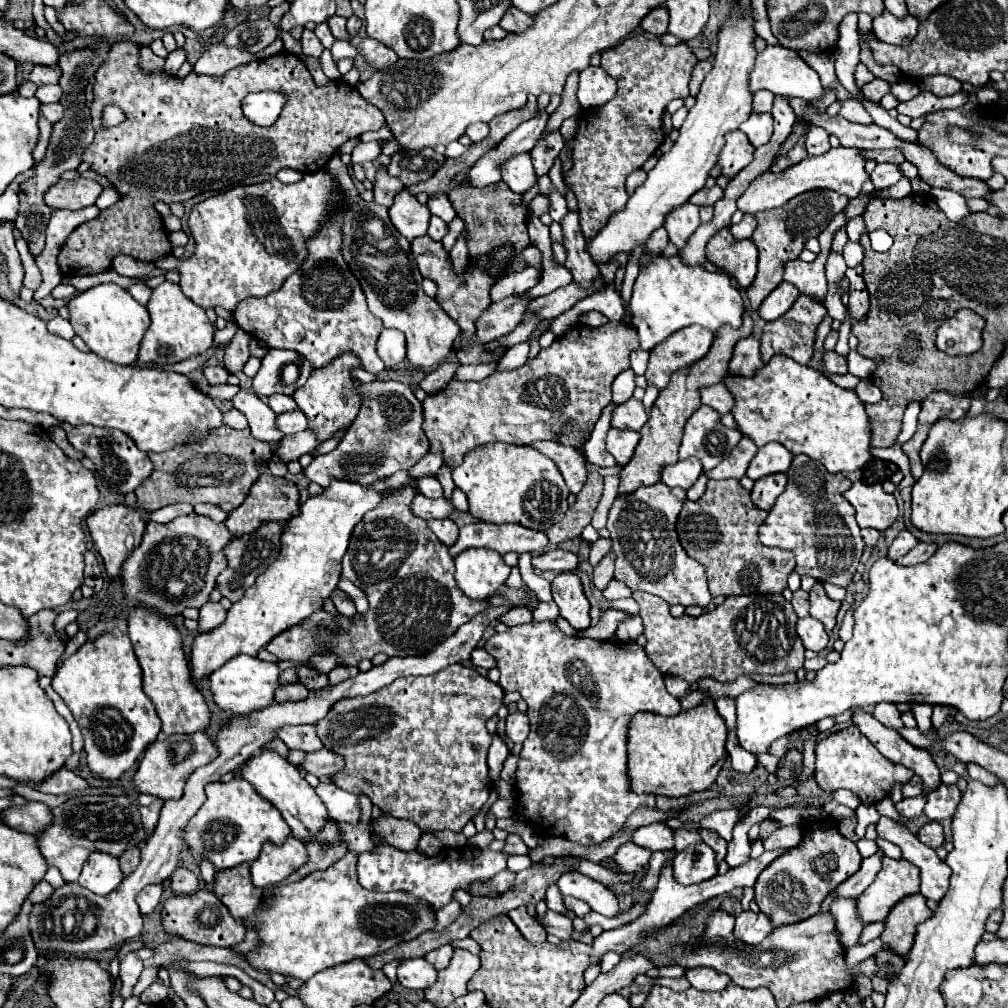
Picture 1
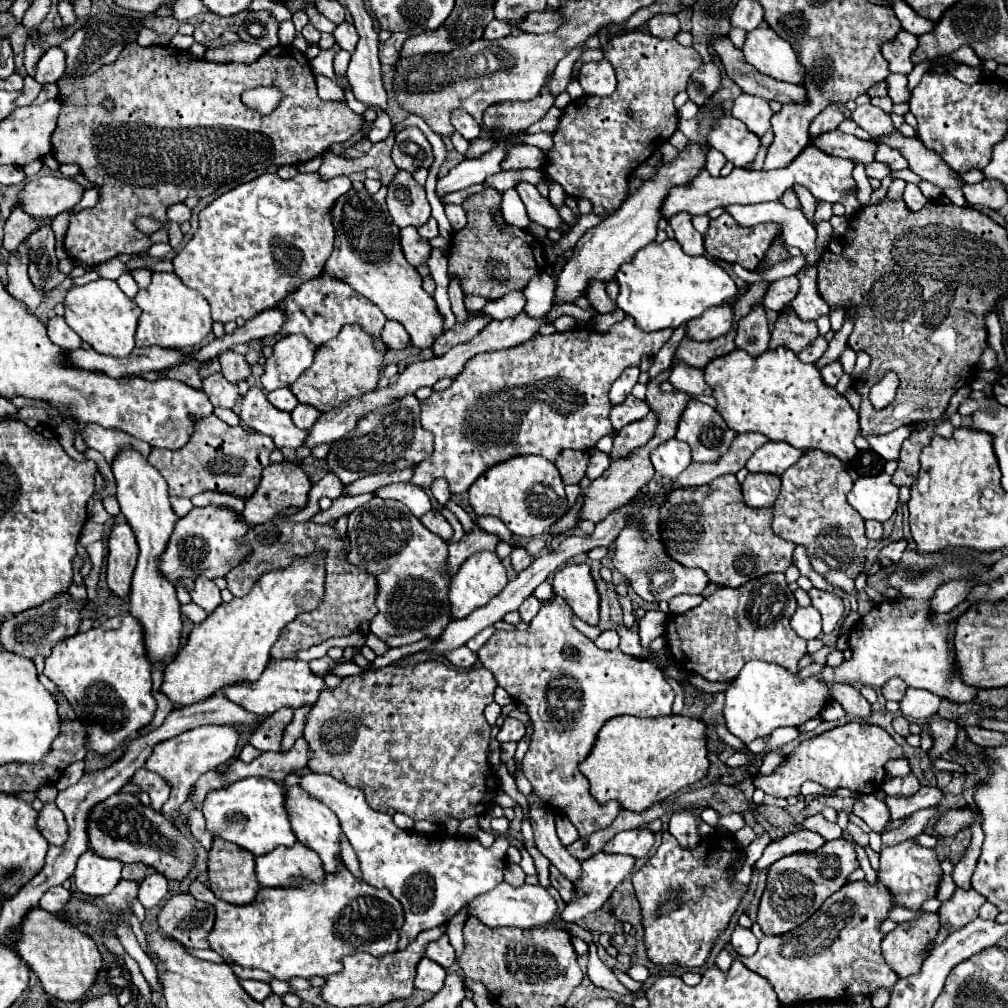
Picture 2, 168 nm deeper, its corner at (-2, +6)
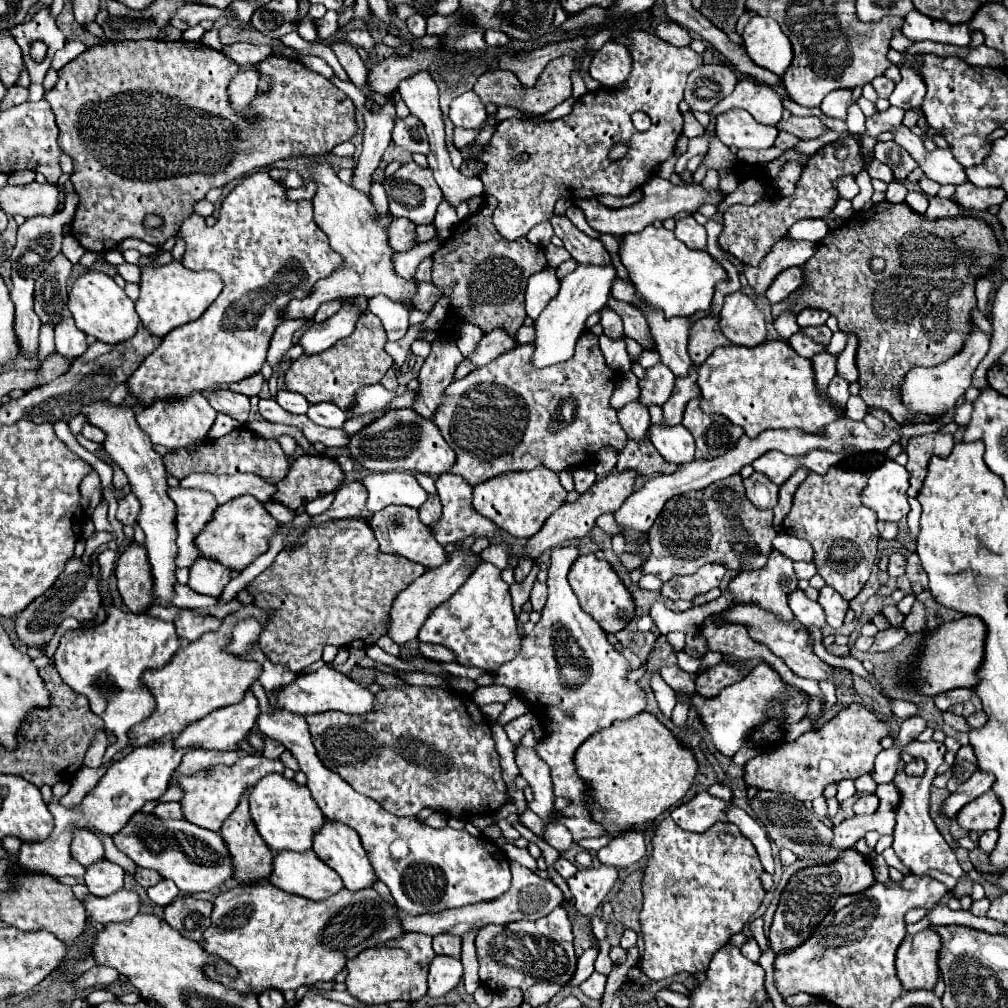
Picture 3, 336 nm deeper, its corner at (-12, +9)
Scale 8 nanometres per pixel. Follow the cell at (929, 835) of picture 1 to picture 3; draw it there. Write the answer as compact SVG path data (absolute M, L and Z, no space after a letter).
M986 792L980 798L968 802L956 816L960 828L966 832L986 832L1000 824L1000 800L994 792Z

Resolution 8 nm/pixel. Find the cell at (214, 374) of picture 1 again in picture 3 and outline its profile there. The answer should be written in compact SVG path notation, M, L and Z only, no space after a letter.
M218 388L208 392L208 400L214 406L214 410L218 412L226 412L232 418L236 418L240 424L246 424L248 420L248 412L250 412L250 398L240 394L240 392L232 392L228 388Z

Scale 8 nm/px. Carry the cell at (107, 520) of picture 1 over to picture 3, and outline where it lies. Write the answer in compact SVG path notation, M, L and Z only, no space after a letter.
M132 542L124 552L122 556L118 558L118 564L116 564L116 570L114 570L116 578L118 578L118 590L120 590L120 596L124 600L124 604L140 614L144 612L148 606L152 606L152 574L150 574L150 566L148 566L148 556L146 556L146 548Z

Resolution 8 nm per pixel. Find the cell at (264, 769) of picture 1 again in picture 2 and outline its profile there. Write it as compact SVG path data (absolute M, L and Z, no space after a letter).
M298 785L286 787L286 805L290 811L290 823L292 823L296 839L304 847L316 851L324 863L326 873L334 875L338 871L338 867L342 865L342 857L340 857L342 829L340 829L340 823L338 823L338 817L334 815L334 811L330 811L328 807L324 807L324 803L320 803L314 797L310 797L308 793L304 793L302 787L298 787Z

